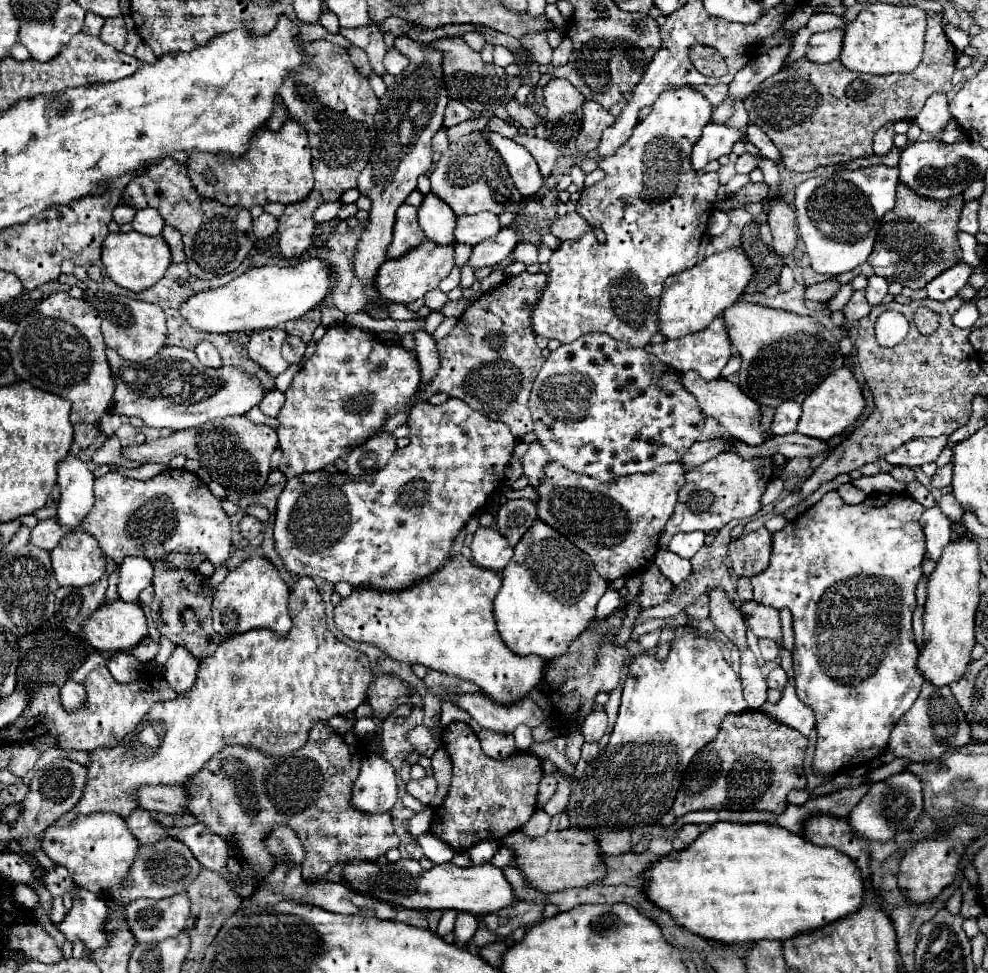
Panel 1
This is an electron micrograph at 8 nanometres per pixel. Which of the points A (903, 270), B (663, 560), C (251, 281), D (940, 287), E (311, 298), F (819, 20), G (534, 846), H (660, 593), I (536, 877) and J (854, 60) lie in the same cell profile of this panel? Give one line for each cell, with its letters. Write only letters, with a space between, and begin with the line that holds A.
A
B
C E
D
F
G I
H
J

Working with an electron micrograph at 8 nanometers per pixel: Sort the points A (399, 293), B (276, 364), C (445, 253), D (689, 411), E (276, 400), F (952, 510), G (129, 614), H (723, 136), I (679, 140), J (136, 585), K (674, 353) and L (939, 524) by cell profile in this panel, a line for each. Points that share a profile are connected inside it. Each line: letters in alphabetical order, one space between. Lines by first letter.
A C
B
D
E
F
G
H
I
J
K
L

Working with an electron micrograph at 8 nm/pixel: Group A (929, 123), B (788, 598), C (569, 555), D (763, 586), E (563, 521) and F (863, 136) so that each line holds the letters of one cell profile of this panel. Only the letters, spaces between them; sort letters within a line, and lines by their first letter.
A
B D
C
E
F

